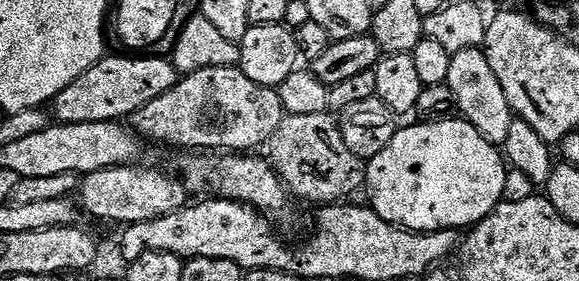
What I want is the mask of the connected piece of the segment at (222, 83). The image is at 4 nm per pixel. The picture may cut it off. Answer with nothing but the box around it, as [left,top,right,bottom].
[129,66,284,154]

